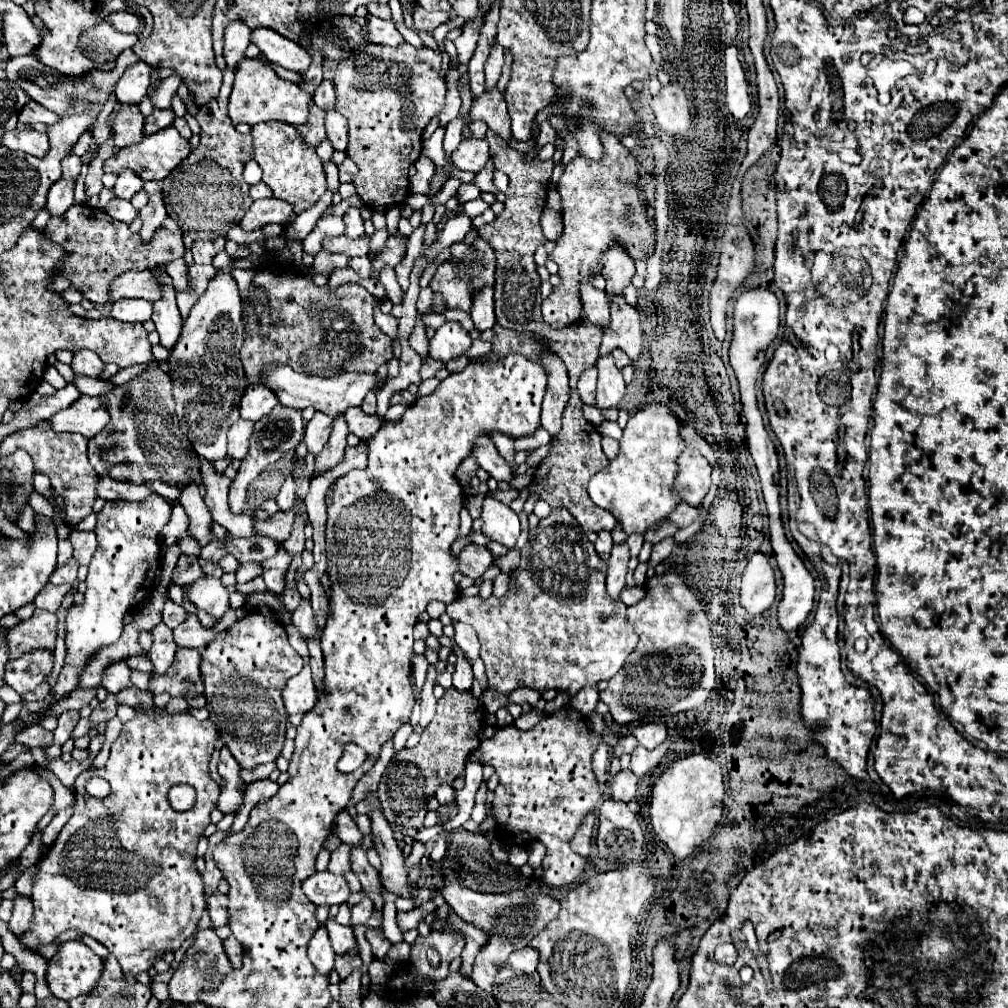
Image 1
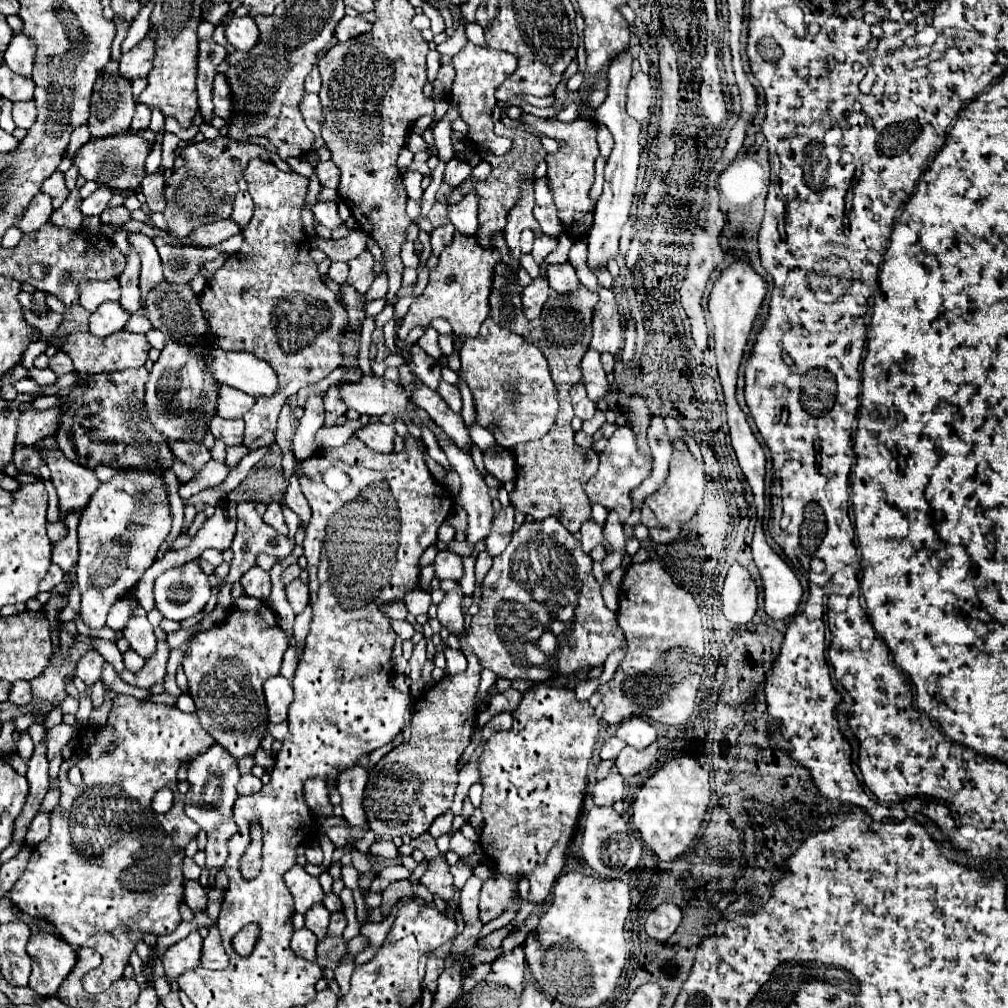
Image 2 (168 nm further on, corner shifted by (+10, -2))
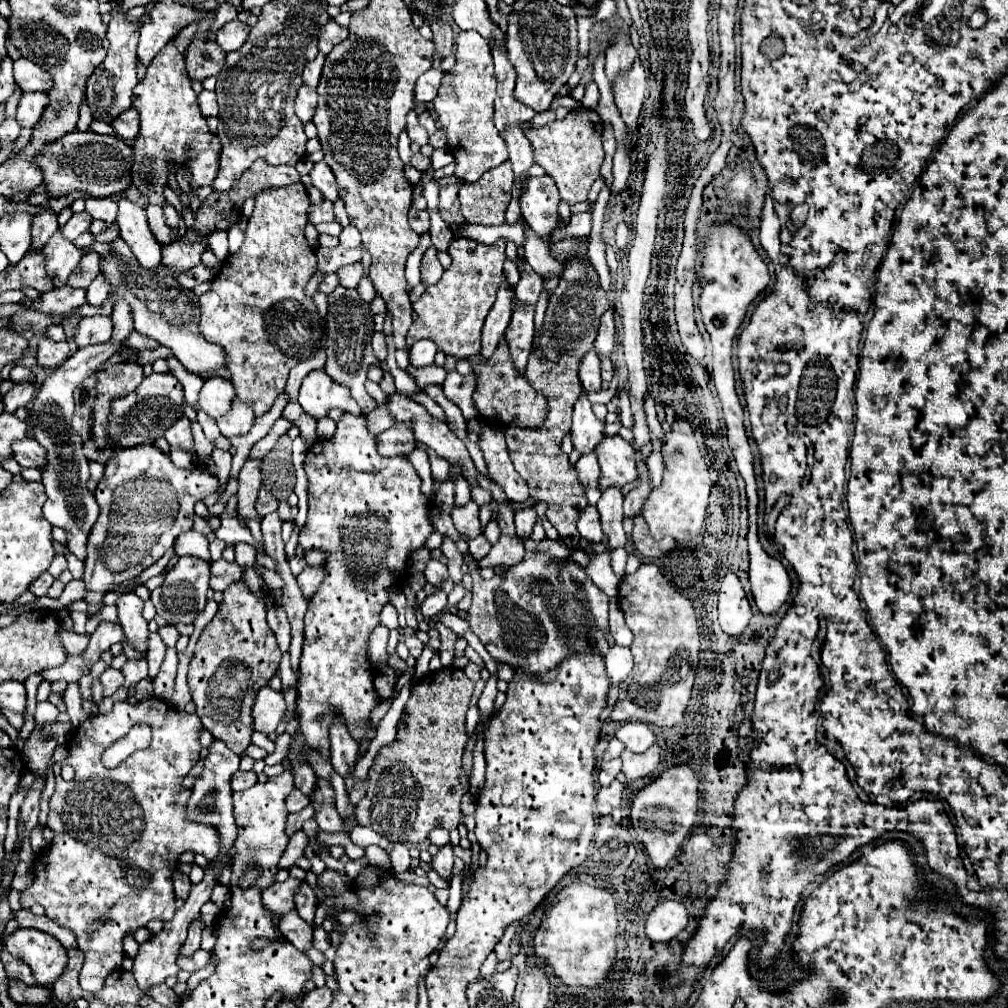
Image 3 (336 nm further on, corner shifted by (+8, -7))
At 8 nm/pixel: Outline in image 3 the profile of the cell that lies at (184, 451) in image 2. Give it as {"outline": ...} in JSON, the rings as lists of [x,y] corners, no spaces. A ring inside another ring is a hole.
{"outline":[[[180,416],[166,432],[164,432],[164,438],[170,442],[170,444],[176,444],[180,448],[186,448],[190,450],[194,446],[192,442],[192,432],[190,432],[190,420],[186,416]]]}

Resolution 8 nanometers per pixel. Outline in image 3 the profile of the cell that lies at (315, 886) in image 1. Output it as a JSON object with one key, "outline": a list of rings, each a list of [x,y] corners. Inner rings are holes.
{"outline":[[[286,880],[280,884],[272,884],[262,890],[262,902],[274,914],[282,916],[294,908],[294,890],[300,886],[300,880]]]}

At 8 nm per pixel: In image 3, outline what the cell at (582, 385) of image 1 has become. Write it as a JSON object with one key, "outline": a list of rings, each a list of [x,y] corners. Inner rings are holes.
{"outline":[[[582,394],[574,406],[570,436],[572,436],[574,450],[580,452],[580,456],[592,452],[596,448],[596,444],[604,438],[604,422],[600,422],[594,416],[586,394]]]}

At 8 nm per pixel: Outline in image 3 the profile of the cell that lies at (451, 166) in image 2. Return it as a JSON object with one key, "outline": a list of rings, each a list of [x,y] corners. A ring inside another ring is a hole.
{"outline":[[[446,184],[440,186],[440,210],[450,210],[458,198],[458,184]]]}

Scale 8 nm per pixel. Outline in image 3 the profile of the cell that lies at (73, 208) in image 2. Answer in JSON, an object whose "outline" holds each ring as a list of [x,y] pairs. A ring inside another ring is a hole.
{"outline":[[[54,234],[50,238],[50,242],[42,250],[44,250],[44,258],[46,258],[46,274],[48,274],[48,278],[52,278],[54,286],[62,286],[62,284],[66,284],[68,276],[78,266],[80,258],[84,254],[94,250],[100,256],[106,256],[110,252],[110,245],[106,242],[96,241],[91,246],[79,250],[72,242],[68,242],[62,234]]]}

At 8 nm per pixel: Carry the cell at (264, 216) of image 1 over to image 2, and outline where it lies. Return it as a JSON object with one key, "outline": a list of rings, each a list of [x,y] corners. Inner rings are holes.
{"outline":[[[224,219],[224,221],[216,221],[210,225],[202,225],[196,231],[192,231],[192,241],[194,245],[202,245],[202,247],[210,247],[210,245],[218,245],[224,239],[228,239],[230,235],[240,233],[240,225],[236,225],[232,219]]]}

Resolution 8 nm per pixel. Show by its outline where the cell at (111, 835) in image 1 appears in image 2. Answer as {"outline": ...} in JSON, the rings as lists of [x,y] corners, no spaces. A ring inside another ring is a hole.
{"outline":[[[118,695],[114,697],[114,703],[112,703],[112,711],[110,711],[110,717],[108,717],[108,723],[106,727],[102,729],[84,729],[80,733],[80,747],[78,751],[72,755],[72,759],[66,759],[62,761],[62,767],[60,767],[60,791],[62,791],[62,797],[60,797],[60,803],[56,805],[56,809],[52,811],[52,829],[50,829],[50,835],[40,841],[34,849],[32,849],[32,857],[28,861],[28,867],[24,869],[24,873],[20,875],[20,879],[14,883],[14,887],[10,889],[10,899],[16,903],[16,905],[26,905],[26,913],[32,915],[32,917],[38,917],[38,919],[44,919],[44,921],[50,921],[56,931],[60,933],[62,939],[66,939],[70,945],[74,947],[92,947],[96,949],[100,955],[102,955],[102,965],[98,969],[92,969],[86,979],[84,979],[84,989],[92,995],[98,995],[102,991],[106,991],[114,981],[118,981],[124,973],[124,967],[128,965],[128,959],[130,955],[134,953],[136,949],[136,943],[140,939],[144,939],[144,935],[152,933],[152,935],[168,935],[172,933],[182,917],[180,917],[180,905],[184,903],[184,875],[182,875],[182,859],[184,859],[184,849],[186,845],[198,835],[200,831],[200,825],[196,825],[194,821],[190,821],[190,817],[186,817],[184,813],[184,795],[178,791],[178,769],[180,769],[180,763],[182,759],[186,757],[196,757],[200,751],[204,751],[206,747],[214,745],[214,739],[202,729],[200,721],[198,721],[198,715],[192,713],[182,713],[176,705],[162,705],[162,703],[154,703],[154,701],[148,701],[148,699],[136,699],[136,697],[130,697],[130,695]],[[114,743],[114,749],[112,751],[106,751],[106,747]],[[76,765],[80,767],[82,771],[82,785],[80,787],[74,787],[70,785],[68,781],[68,769]],[[162,787],[170,787],[174,791],[174,807],[170,813],[164,813],[164,815],[158,815],[156,811],[152,811],[150,807],[150,801],[154,797],[154,793]],[[146,917],[146,919],[142,919]]]}

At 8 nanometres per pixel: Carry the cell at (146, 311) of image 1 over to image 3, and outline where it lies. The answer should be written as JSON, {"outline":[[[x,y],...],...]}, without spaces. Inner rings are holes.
{"outline":[[[88,316],[78,322],[74,342],[78,344],[78,348],[82,348],[82,346],[90,346],[90,344],[108,342],[110,336],[112,336],[112,318]]]}

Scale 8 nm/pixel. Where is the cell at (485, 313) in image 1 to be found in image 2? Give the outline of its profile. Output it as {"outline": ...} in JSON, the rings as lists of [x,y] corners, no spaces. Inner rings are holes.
{"outline":[[[454,233],[452,243],[440,253],[440,263],[438,267],[430,273],[430,281],[420,297],[414,299],[410,305],[400,329],[398,329],[398,339],[406,339],[412,327],[422,325],[428,327],[432,319],[444,317],[450,321],[454,333],[458,337],[474,337],[478,335],[480,325],[488,317],[488,295],[492,287],[492,271],[494,265],[500,261],[498,251],[486,251],[478,245],[476,237]]]}

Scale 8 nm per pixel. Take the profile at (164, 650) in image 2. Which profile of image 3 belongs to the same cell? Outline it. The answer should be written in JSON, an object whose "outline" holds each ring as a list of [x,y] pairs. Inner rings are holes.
{"outline":[[[106,668],[106,672],[100,676],[100,684],[102,684],[102,694],[104,698],[110,698],[122,684],[124,684],[124,676],[120,670],[114,668]]]}

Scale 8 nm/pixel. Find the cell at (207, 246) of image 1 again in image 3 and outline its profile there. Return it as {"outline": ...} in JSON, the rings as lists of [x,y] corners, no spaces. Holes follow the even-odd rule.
{"outline":[[[302,182],[256,194],[256,206],[252,218],[248,220],[244,244],[236,254],[222,262],[218,270],[220,274],[212,280],[210,290],[198,298],[202,312],[198,322],[200,334],[212,344],[220,344],[228,354],[228,372],[232,374],[236,396],[254,410],[254,416],[262,416],[272,408],[274,400],[284,392],[290,368],[308,358],[322,338],[322,320],[312,298],[304,294],[304,286],[316,266],[314,250],[308,246],[304,236],[308,206],[310,200]]]}

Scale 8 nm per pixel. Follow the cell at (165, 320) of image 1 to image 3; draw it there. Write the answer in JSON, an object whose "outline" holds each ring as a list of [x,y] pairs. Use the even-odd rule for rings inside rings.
{"outline":[[[120,198],[118,202],[116,224],[120,228],[120,236],[132,248],[138,262],[146,268],[158,268],[160,264],[160,244],[154,240],[148,222],[146,210],[140,208],[130,198]]]}

